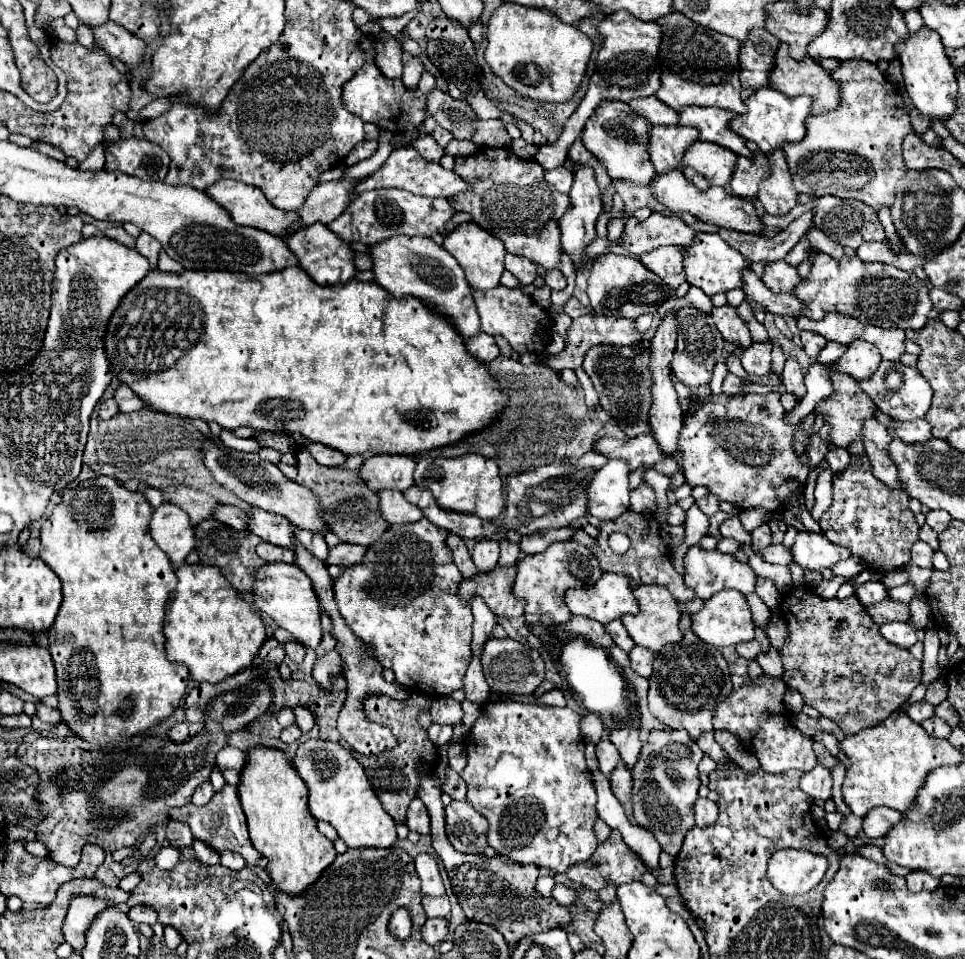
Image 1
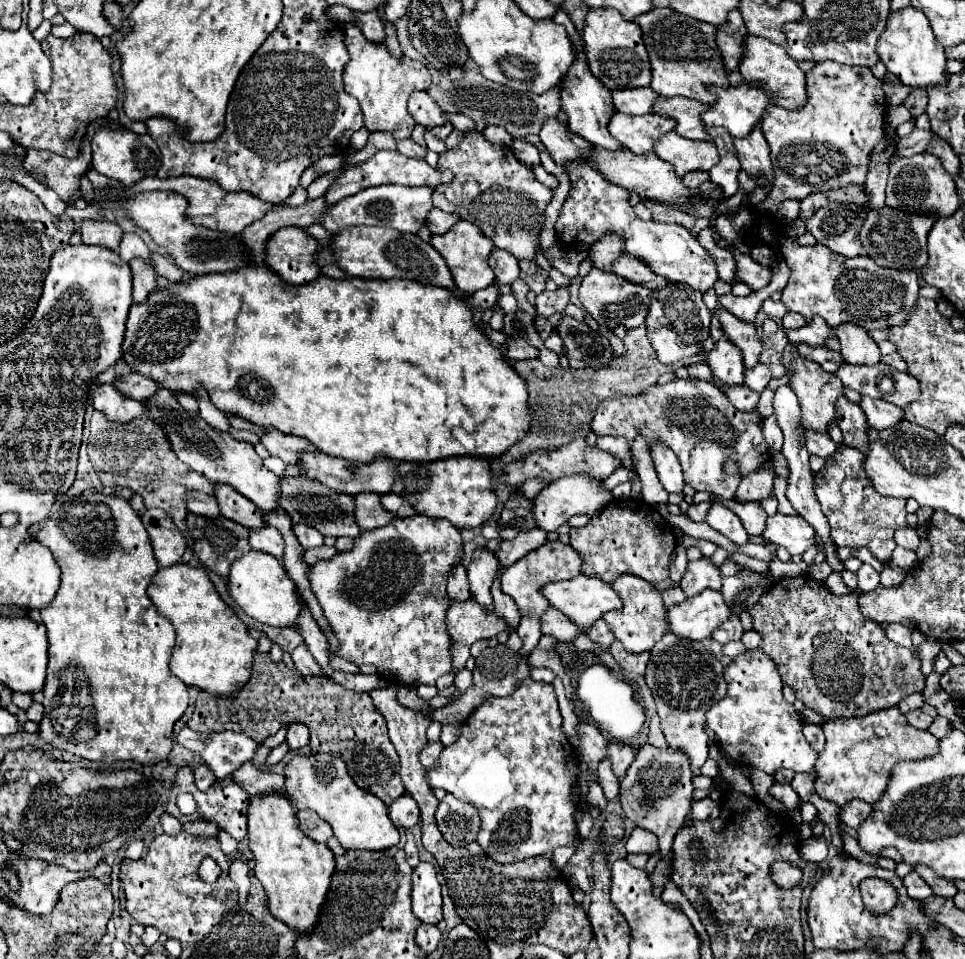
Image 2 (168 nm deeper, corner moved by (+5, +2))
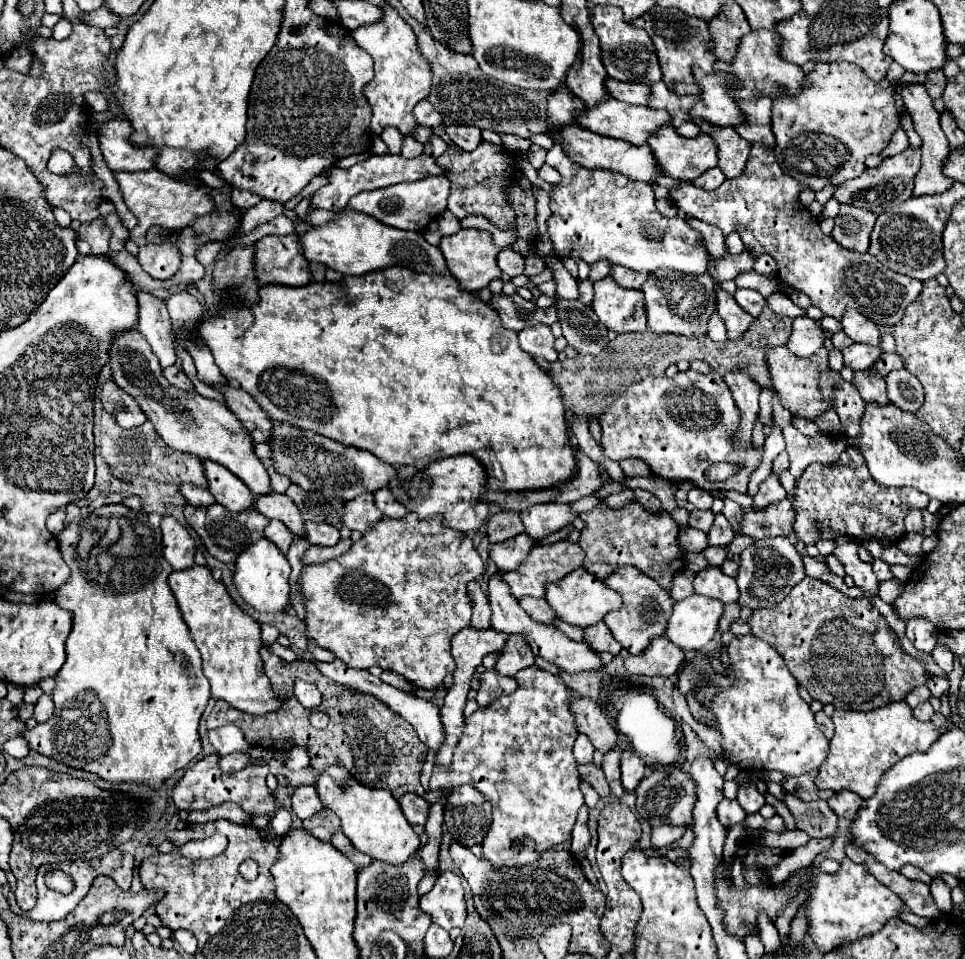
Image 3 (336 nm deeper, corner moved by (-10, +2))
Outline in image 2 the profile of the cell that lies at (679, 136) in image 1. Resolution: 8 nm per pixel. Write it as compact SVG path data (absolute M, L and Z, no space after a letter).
M612 114L608 122L610 134L628 150L634 154L652 152L654 142L676 128L676 122L672 118L656 116L656 114L644 114L644 116L628 116L628 114Z

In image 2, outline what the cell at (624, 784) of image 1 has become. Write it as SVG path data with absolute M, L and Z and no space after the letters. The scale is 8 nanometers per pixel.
M608 758L600 760L596 774L598 774L598 782L600 782L602 790L604 790L604 796L606 796L606 800L614 800L614 798L618 796L618 792L620 792L620 784L618 784L618 778L614 776L612 768L610 768L610 762L608 762Z

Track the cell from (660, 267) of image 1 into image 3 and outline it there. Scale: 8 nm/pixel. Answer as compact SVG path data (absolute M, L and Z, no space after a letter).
M613 266L611 276L617 280L617 284L621 284L623 288L641 288L647 280L649 274L639 274L635 270L627 270L623 266Z

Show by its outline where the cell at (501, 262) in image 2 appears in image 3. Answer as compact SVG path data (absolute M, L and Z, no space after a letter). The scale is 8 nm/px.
M503 248L499 252L497 264L503 270L503 274L507 274L509 278L515 278L515 276L523 274L523 270L525 270L525 258L519 252L511 250L511 248Z

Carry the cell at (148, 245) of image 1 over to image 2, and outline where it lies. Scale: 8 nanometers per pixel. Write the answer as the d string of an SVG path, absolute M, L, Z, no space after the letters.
M138 258L130 260L130 270L132 270L132 286L134 286L132 298L134 302L144 302L144 298L148 298L152 290L158 290L154 280L154 270Z

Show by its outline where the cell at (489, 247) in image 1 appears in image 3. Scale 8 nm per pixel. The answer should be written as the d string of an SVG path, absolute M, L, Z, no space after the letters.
M461 228L453 236L443 236L439 244L447 268L455 280L459 280L459 286L469 292L479 292L481 288L487 288L487 284L495 278L501 278L501 270L497 266L497 254L501 252L499 246L495 246L491 232L477 230L477 228Z

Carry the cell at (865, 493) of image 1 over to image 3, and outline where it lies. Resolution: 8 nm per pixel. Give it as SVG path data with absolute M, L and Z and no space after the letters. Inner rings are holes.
M847 448L841 452L841 458L835 464L811 464L803 472L801 482L795 486L795 534L805 544L813 544L817 536L833 540L839 534L851 536L855 540L875 538L879 542L897 544L905 536L905 514L911 510L925 510L927 502L927 494L919 490L887 490L885 486L879 486L871 478L863 454L857 448ZM813 522L819 522L821 534L817 534Z

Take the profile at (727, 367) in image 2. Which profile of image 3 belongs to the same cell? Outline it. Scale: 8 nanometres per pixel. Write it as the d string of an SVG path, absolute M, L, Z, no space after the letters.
M731 370L727 374L723 374L725 384L731 388L735 404L741 410L741 426L739 426L739 434L735 434L737 438L737 446L751 446L751 430L759 412L759 384L751 378L751 374L747 370Z

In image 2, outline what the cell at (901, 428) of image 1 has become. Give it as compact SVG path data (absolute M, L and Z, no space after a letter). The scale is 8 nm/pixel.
M862 396L860 408L866 414L866 420L876 430L886 430L896 426L904 418L904 410L898 406L892 406L890 402L884 402L880 398L868 398Z

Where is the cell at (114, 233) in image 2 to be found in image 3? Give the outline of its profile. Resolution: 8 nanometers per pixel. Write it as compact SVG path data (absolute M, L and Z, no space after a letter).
M55 150L49 158L49 164L47 164L47 170L51 174L59 174L59 176L73 176L73 174L79 174L81 178L91 178L89 174L81 174L73 162L73 156L65 150Z

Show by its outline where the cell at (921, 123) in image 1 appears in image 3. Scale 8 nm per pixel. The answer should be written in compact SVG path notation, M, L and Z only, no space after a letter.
M935 70L935 72L927 74L927 80L925 80L927 94L929 94L931 98L941 98L941 94L943 94L943 90L945 90L945 82L947 82L947 78L945 78L943 70Z

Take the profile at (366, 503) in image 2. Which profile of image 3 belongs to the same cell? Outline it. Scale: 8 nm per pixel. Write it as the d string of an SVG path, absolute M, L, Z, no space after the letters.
M371 492L361 494L359 498L353 498L347 502L345 506L345 516L343 516L343 524L349 530L359 530L359 532L367 532L375 522L379 522L383 518L381 510L375 506L375 498Z

